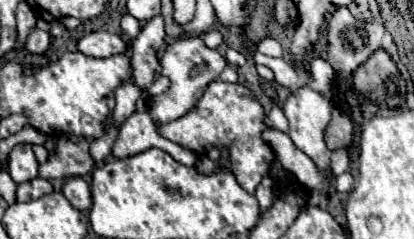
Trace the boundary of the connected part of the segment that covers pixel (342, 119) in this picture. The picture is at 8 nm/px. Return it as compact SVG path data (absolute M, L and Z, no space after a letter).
M334 111L332 113L332 121L328 125L328 131L326 131L326 143L328 143L328 149L342 149L342 147L348 147L352 143L352 121L346 113L340 113L340 111Z

